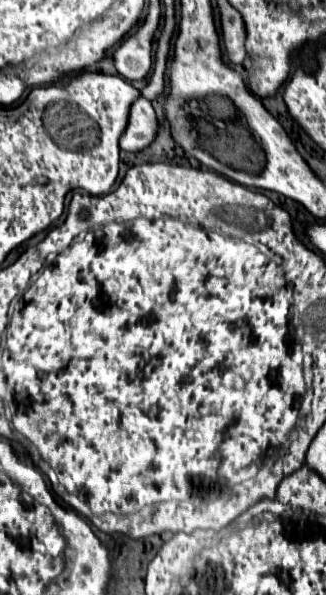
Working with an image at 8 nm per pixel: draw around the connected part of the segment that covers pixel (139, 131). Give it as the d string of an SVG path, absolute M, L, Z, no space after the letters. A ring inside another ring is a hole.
M143 97L137 99L129 115L129 127L125 129L125 135L121 137L121 149L131 153L147 149L155 141L157 129L159 129L159 121L151 101Z

